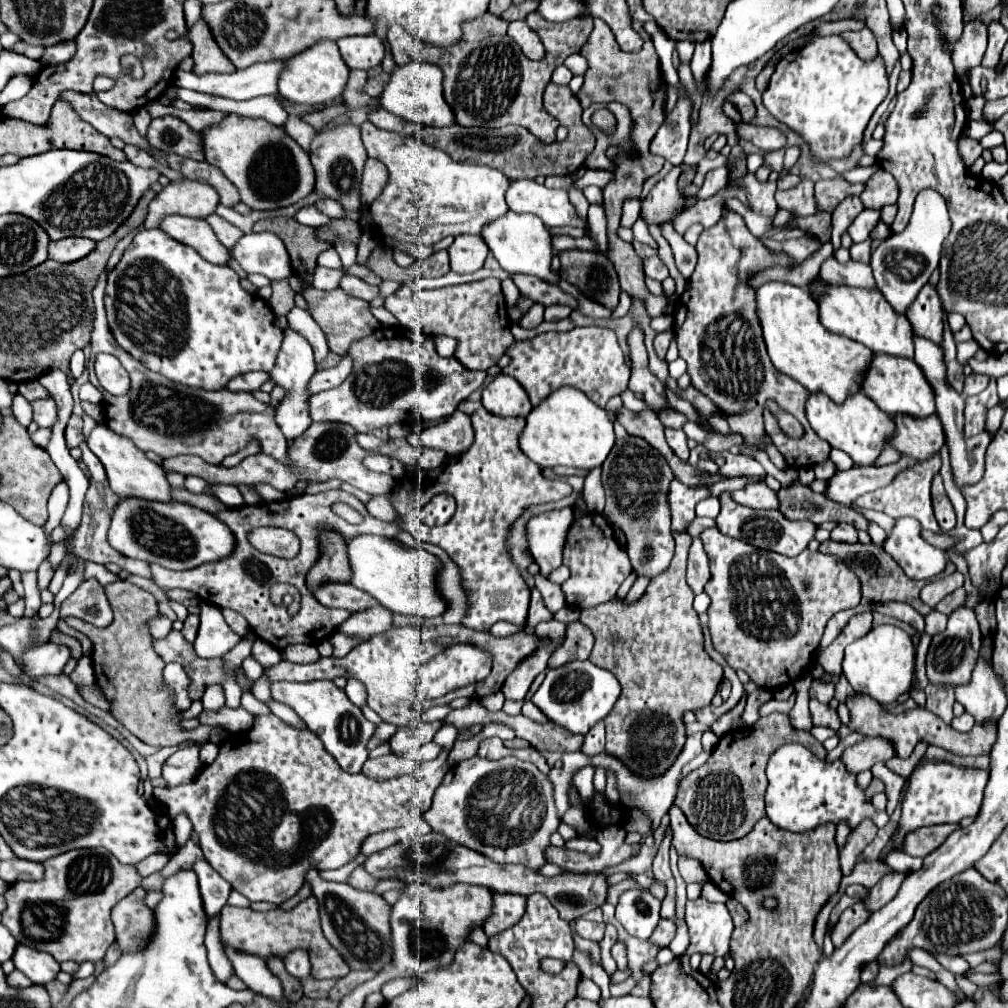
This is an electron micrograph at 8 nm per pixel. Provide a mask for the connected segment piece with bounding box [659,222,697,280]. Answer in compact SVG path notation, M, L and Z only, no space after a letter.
M661 222L659 228L661 228L663 236L667 238L667 242L671 244L671 250L673 250L675 264L677 264L679 272L689 280L693 270L695 270L695 266L697 266L697 250L695 250L695 246L687 244L681 234L675 234L671 230L671 222Z

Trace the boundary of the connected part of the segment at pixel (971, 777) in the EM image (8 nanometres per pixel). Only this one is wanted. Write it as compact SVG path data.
M927 758L919 762L909 776L909 784L901 804L901 818L897 832L893 836L891 850L901 852L905 836L913 830L919 830L923 826L961 822L963 818L977 814L983 802L983 790L987 786L987 780L989 772L981 768L965 768L949 764L945 760L927 760Z

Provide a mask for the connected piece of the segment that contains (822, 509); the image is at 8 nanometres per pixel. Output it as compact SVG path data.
M801 482L789 488L781 488L777 492L777 498L779 498L777 510L787 520L809 520L815 522L817 526L833 520L833 522L847 522L857 530L867 530L869 526L869 520L863 514L855 512L849 506L839 506L829 498L823 498L823 494L811 492Z

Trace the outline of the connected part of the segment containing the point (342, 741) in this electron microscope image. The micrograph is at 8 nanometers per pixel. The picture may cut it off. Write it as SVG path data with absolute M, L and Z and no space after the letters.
M315 680L315 682L275 682L271 694L277 702L291 706L297 716L305 722L305 726L317 734L325 746L325 750L335 758L335 762L351 774L361 772L363 762L367 760L367 742L375 732L375 726L367 722L361 708L357 708L343 690L339 690L331 680Z

